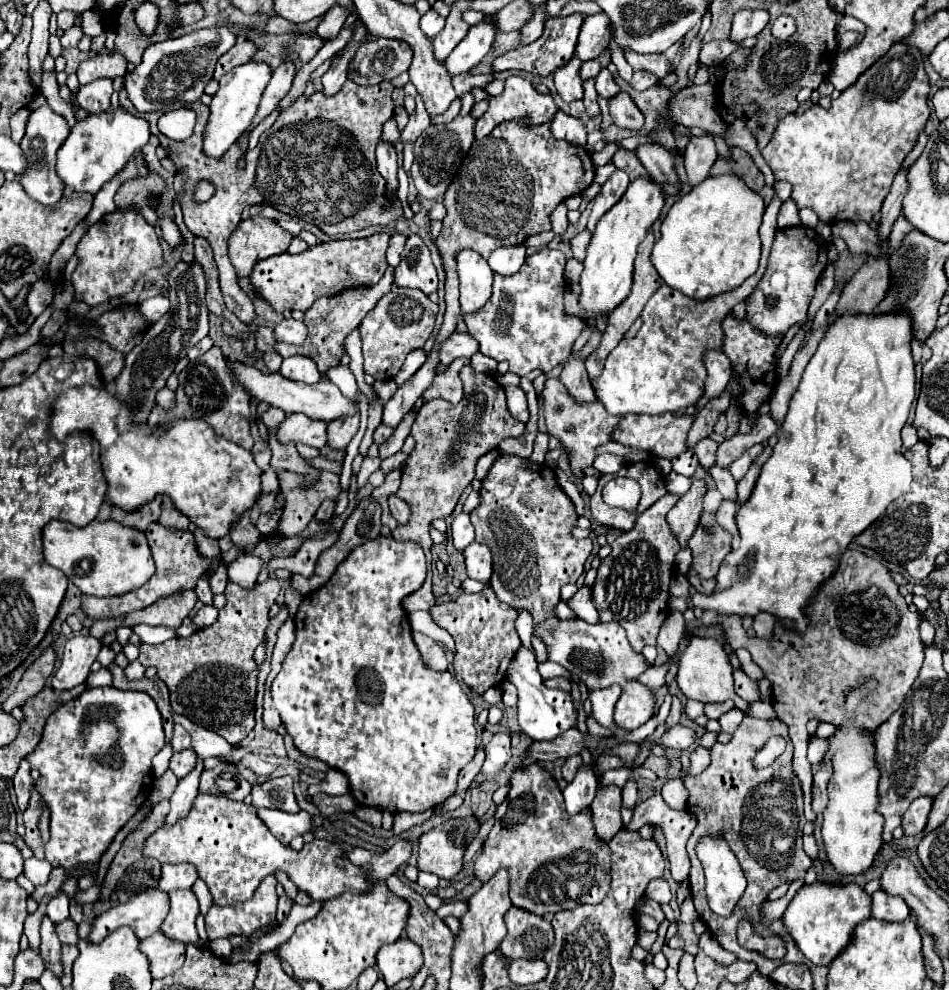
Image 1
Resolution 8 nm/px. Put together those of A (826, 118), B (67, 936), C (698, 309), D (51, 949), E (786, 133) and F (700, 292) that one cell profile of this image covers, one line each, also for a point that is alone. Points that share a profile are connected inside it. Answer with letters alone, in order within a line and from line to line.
A E
B
C
D
F

